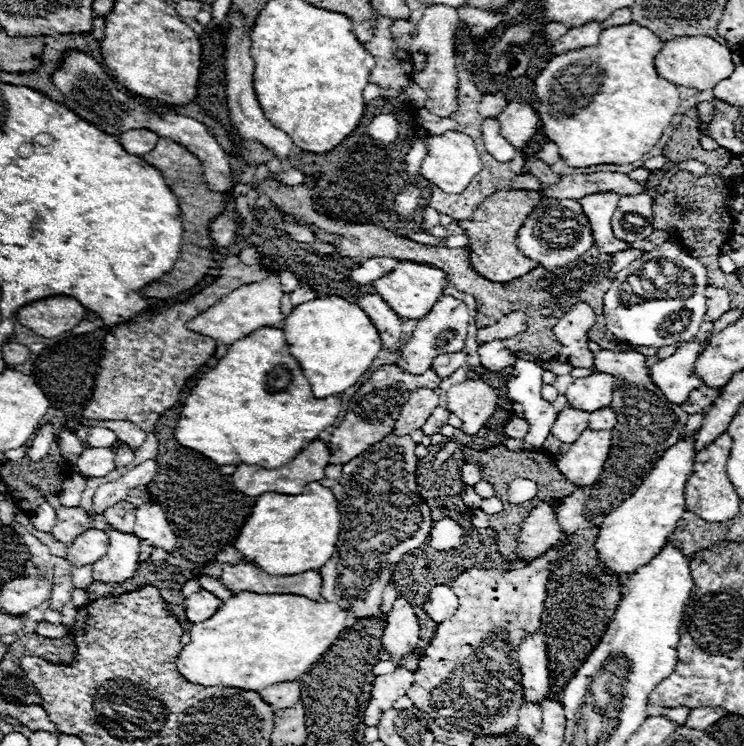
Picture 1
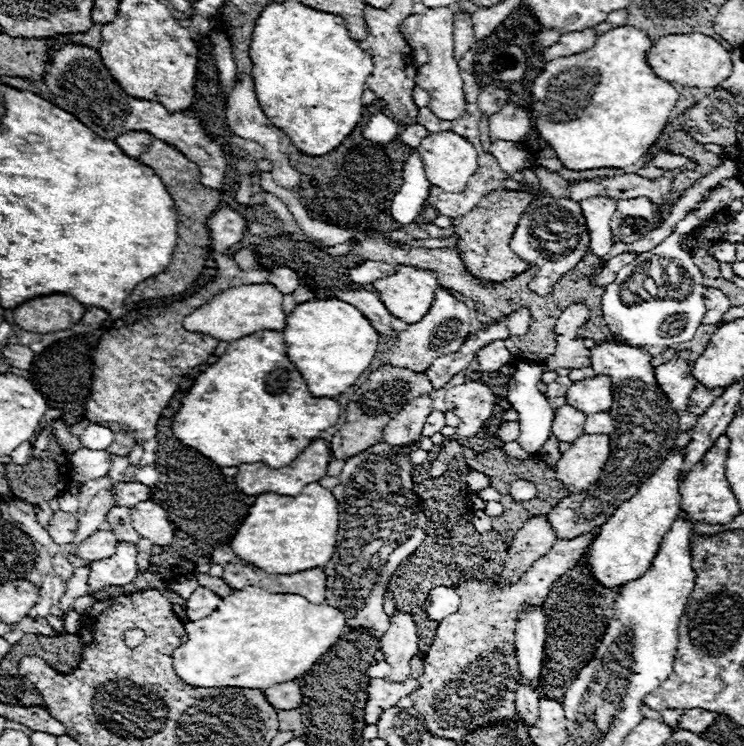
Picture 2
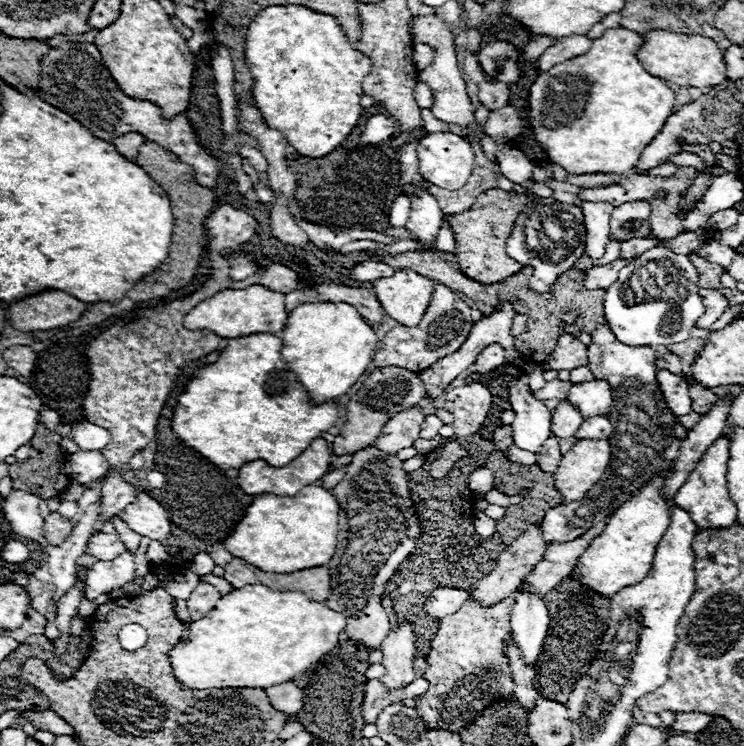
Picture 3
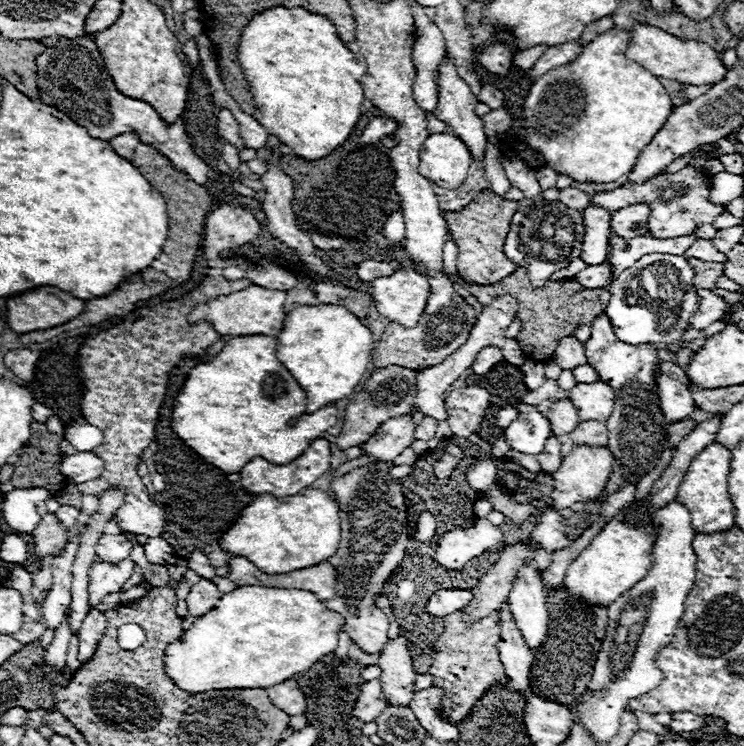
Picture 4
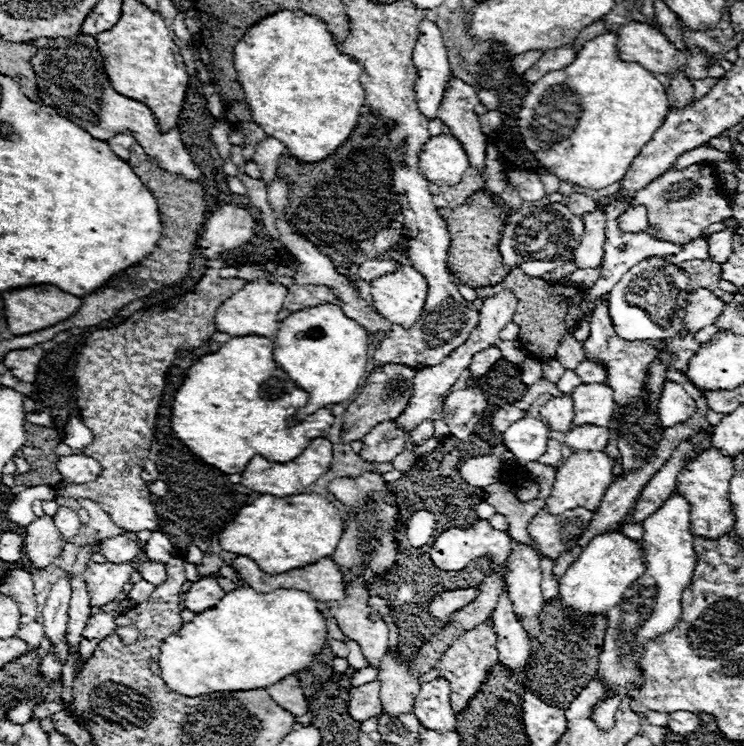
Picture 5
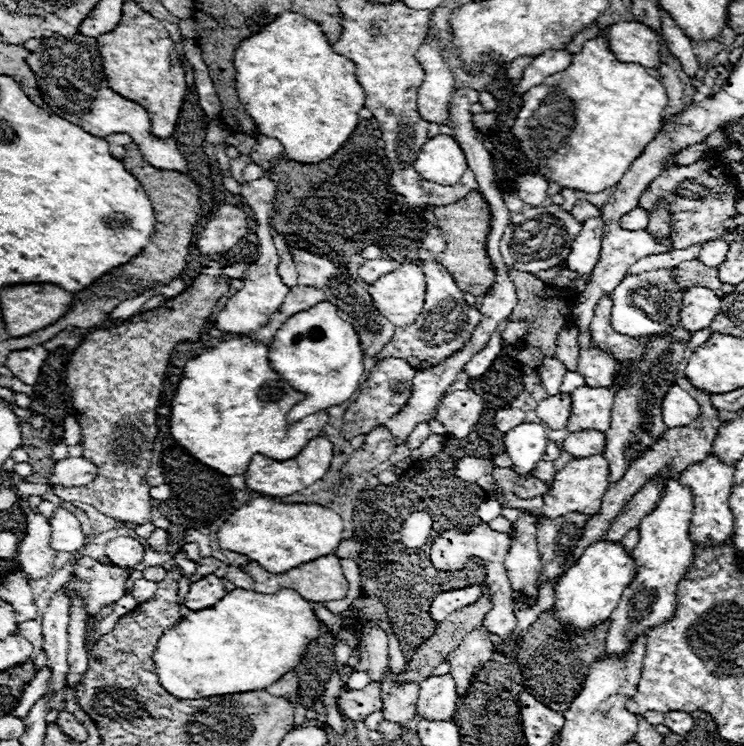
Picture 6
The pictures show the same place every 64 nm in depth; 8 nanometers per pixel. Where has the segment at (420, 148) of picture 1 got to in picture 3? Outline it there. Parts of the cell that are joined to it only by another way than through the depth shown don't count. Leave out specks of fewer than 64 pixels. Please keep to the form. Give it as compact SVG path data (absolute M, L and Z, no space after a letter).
M406 194L398 196L390 208L390 226L392 228L404 228L408 222L410 212L410 198Z

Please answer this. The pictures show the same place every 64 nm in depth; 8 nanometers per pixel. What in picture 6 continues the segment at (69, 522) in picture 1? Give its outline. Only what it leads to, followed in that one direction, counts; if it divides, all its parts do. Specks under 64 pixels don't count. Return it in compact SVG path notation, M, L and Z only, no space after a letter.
M26 506L26 520L28 520L28 530L26 538L18 544L18 570L24 572L28 582L44 578L52 572L52 562L56 558L56 552L50 550L48 540L50 540L50 524L42 514L32 512Z

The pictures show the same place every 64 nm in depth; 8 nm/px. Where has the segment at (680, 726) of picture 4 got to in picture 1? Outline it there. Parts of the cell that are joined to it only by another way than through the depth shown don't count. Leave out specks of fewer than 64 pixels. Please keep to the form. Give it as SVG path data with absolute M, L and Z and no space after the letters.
M694 708L694 710L690 710L690 716L682 726L706 730L714 722L718 722L722 716L726 716L726 712L722 708Z

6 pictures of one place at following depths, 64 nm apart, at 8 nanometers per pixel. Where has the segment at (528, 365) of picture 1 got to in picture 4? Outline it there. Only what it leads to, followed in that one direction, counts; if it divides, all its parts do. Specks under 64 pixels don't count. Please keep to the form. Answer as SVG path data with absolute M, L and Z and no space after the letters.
M516 406L518 418L504 430L512 450L522 454L542 454L546 440L552 436L550 422L536 410L536 406Z

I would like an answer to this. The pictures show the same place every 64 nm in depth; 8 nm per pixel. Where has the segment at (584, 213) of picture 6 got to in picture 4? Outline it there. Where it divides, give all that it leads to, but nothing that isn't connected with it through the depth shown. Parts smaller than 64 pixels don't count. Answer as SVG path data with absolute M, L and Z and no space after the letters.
M566 188L566 190L560 190L560 198L558 198L562 204L566 204L568 208L578 208L578 210L584 210L592 204L590 196L578 188Z

